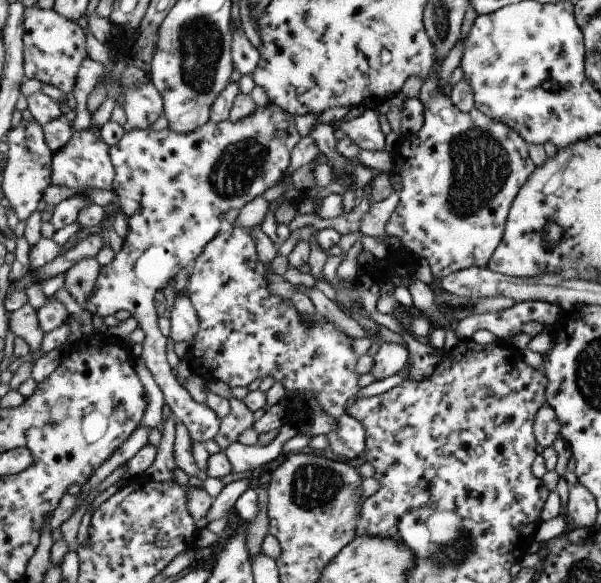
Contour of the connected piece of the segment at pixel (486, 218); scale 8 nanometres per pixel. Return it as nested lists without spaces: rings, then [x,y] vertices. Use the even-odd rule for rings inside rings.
[[[437,74],[422,84],[418,97],[424,104],[424,107],[427,108],[425,124],[418,133],[404,134],[399,142],[396,172],[402,179],[402,190],[399,192],[401,202],[398,204],[394,214],[392,214],[385,230],[390,237],[397,237],[400,240],[399,248],[409,255],[411,261],[425,260],[430,267],[431,273],[442,280],[455,274],[457,271],[471,267],[485,267],[488,264],[490,257],[495,253],[495,249],[499,247],[499,244],[502,242],[511,205],[514,203],[520,188],[526,183],[528,176],[532,175],[535,166],[528,157],[526,144],[520,139],[518,133],[513,132],[508,126],[500,122],[487,118],[483,113],[480,113],[479,110],[476,110],[476,108],[472,108],[466,113],[459,112],[450,96],[444,96],[441,89],[442,87],[438,86]]]

